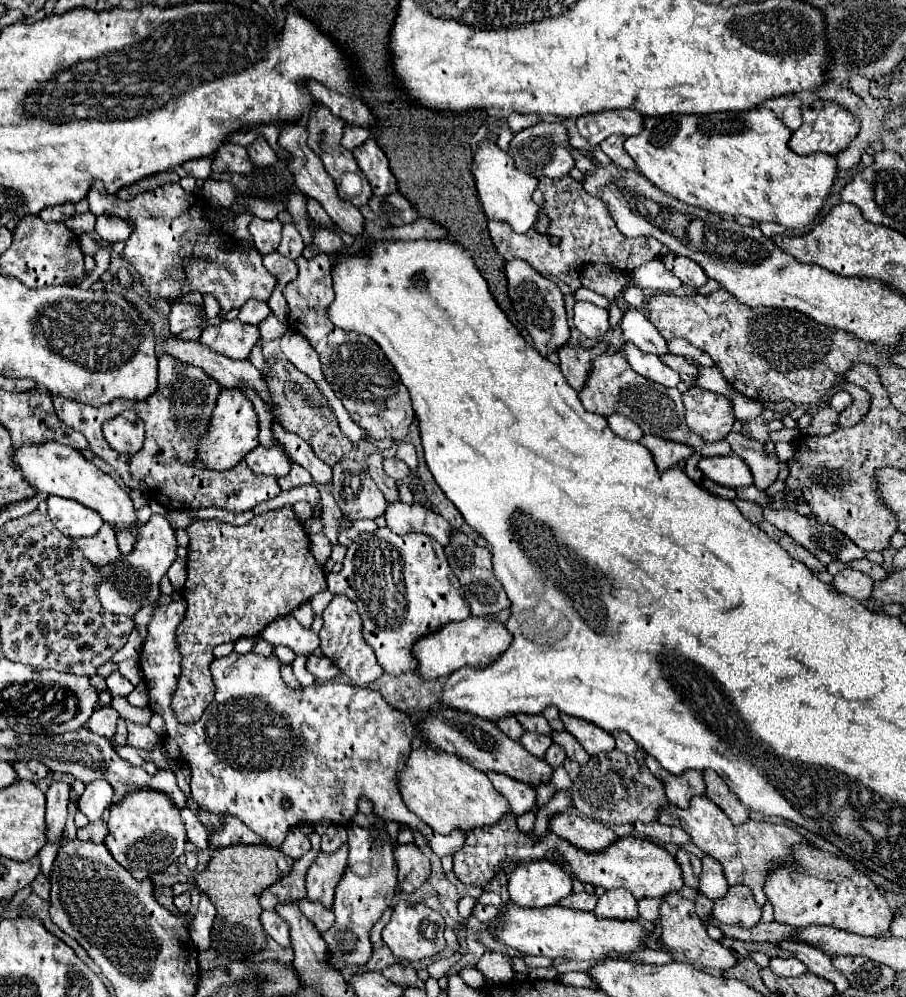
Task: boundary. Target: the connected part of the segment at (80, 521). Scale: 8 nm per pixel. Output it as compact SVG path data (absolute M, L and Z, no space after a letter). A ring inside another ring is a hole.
M48 497L48 515L54 527L68 537L92 537L102 527L100 515L82 503L64 497Z

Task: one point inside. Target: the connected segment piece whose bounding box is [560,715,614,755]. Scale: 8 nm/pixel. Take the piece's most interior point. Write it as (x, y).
(595, 740)

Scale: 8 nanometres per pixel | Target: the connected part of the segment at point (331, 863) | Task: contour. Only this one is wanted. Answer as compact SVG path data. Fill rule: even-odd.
M348 845L332 855L318 855L306 875L306 891L310 901L320 901L324 907L332 909L334 891L348 867Z

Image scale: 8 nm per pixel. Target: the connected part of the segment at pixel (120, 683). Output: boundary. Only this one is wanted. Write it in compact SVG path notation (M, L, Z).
M118 671L110 673L110 677L106 679L106 685L112 695L122 695L122 697L126 697L134 689L134 685L126 677L122 677Z

